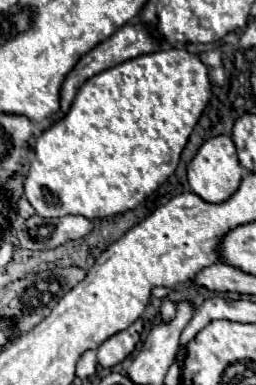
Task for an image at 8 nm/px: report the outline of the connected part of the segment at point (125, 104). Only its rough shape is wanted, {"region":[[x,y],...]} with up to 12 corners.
{"region":[[163,49],[85,81],[39,133],[41,217],[135,209],[211,99]]}

